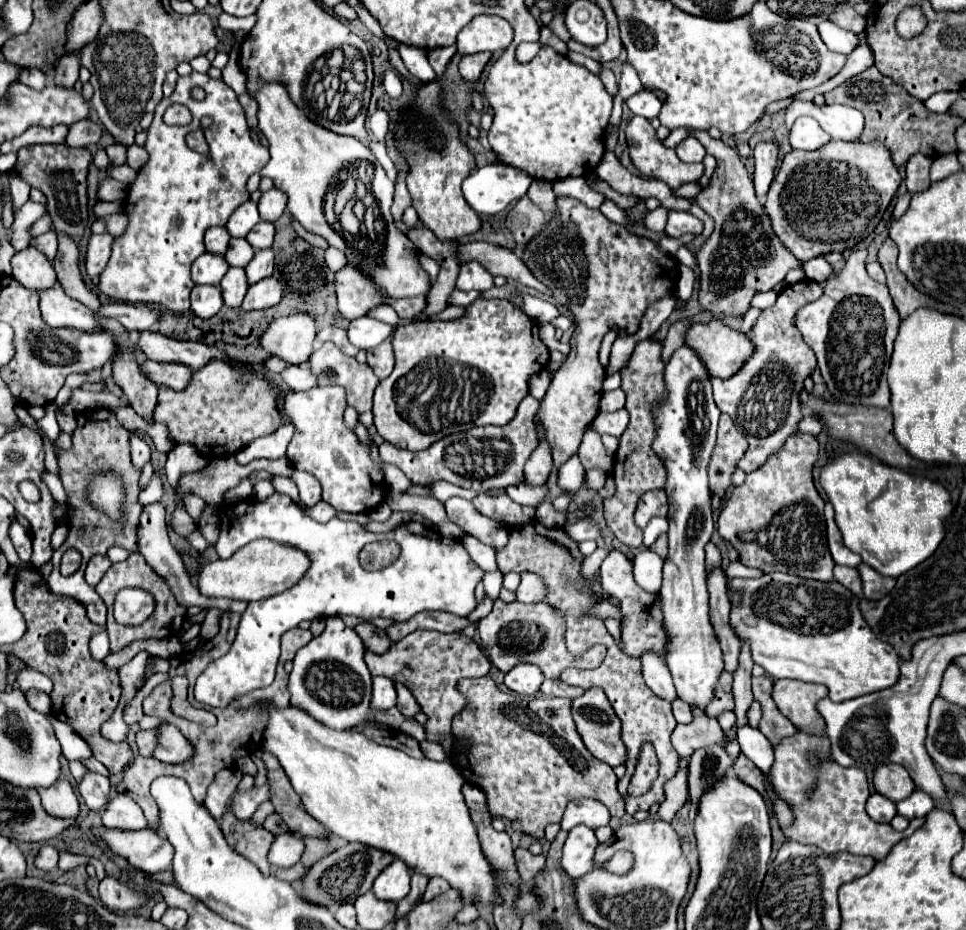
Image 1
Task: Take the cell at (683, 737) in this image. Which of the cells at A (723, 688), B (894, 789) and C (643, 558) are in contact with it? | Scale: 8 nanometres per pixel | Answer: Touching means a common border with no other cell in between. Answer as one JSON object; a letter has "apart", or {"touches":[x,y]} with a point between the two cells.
{"A":{"touches":[708,715]},"B":"apart","C":"apart"}

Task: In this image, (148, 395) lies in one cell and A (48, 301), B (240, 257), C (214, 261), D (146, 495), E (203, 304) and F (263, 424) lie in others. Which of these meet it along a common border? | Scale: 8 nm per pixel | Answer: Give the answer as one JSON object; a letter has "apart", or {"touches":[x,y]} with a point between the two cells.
{"A":{"touches":[100,324]},"B":"apart","C":"apart","D":"apart","E":"apart","F":{"touches":[156,401]}}

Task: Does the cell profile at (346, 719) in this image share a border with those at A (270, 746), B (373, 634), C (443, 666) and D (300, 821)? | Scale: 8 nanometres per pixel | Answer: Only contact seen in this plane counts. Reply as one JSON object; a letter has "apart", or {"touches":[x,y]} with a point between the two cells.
{"A":{"touches":[318,720]},"B":{"touches":[360,638]},"C":{"touches":[366,664]},"D":"apart"}

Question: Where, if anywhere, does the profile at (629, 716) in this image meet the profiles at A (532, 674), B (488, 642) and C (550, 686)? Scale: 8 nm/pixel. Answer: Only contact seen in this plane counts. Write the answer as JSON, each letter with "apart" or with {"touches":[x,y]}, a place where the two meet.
{"A":"apart","B":{"touches":[581,668]},"C":{"touches":[572,684]}}

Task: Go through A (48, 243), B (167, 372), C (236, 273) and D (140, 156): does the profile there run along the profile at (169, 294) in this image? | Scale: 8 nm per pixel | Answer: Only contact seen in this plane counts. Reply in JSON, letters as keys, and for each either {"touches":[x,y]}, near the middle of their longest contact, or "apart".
{"A":"apart","B":"apart","C":"apart","D":{"touches":[146,161]}}

